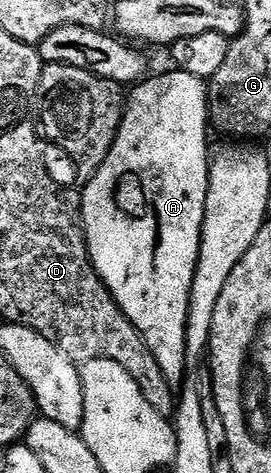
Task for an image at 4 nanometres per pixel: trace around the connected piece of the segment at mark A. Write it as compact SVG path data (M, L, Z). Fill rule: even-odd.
M170 72L160 77L148 76L130 90L113 147L103 166L81 189L81 200L87 250L97 275L133 327L137 327L153 351L161 371L165 371L169 383L172 387L179 387L189 373L185 341L189 291L193 287L193 275L199 258L209 187L209 89L202 77Z

